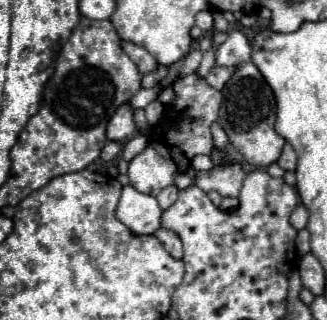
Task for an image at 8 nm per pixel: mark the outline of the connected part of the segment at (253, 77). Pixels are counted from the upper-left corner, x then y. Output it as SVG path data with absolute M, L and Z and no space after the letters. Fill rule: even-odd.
M252 62L240 64L234 76L228 80L228 84L222 88L222 96L224 96L224 102L222 102L220 126L228 134L230 142L240 150L240 154L248 164L254 164L260 168L268 168L270 164L274 164L286 140L278 136L274 130L276 100L260 70Z

